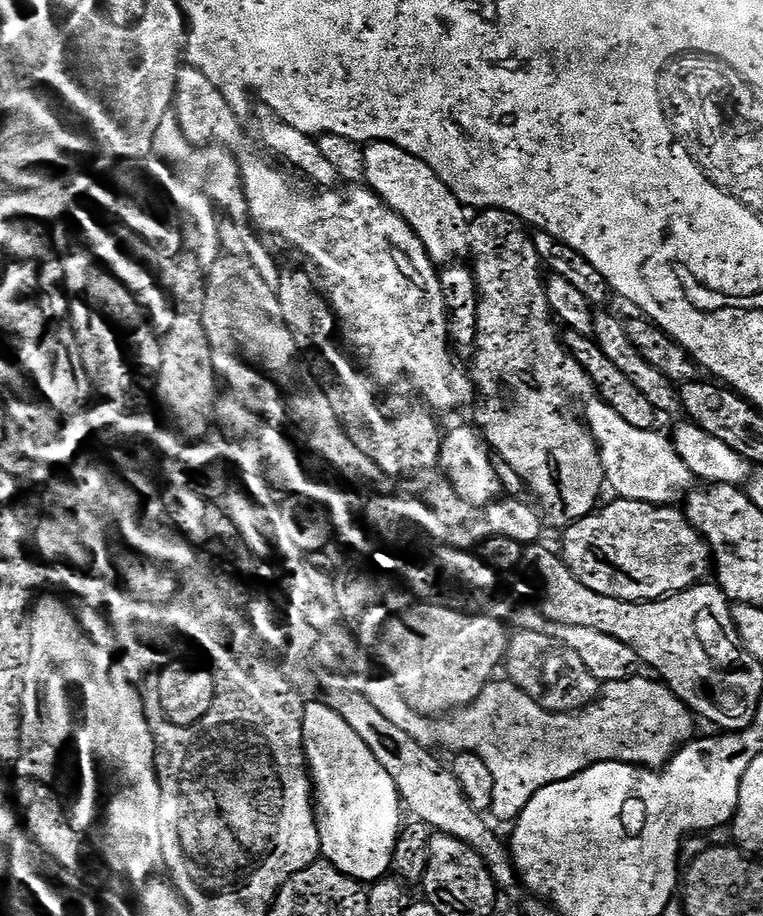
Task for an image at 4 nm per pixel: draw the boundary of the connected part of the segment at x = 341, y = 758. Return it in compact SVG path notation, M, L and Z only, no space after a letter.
M323 699L305 703L302 734L314 789L321 857L355 880L381 880L393 871L402 829L402 801L394 778L370 752L370 746L350 728L350 722Z

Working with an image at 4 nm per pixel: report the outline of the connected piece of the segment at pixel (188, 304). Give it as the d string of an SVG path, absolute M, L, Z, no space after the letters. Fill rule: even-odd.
M189 254L181 262L170 287L171 298L176 303L176 317L174 326L162 338L162 370L156 377L154 389L154 396L160 399L173 426L185 432L188 438L204 438L209 435L208 427L213 427L218 399L218 377L204 321L207 289L206 272L201 261Z

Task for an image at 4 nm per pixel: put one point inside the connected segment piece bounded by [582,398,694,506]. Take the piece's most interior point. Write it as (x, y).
(643, 465)

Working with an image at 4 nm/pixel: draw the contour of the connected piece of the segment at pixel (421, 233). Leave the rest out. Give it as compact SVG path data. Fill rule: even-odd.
M385 140L371 141L364 148L366 158L366 184L377 196L384 199L395 212L407 222L418 234L418 238L428 251L432 263L437 266L447 266L457 258L467 257L471 249L471 234L469 232L470 216L466 205L455 192L451 192L434 174L422 158L402 150Z

